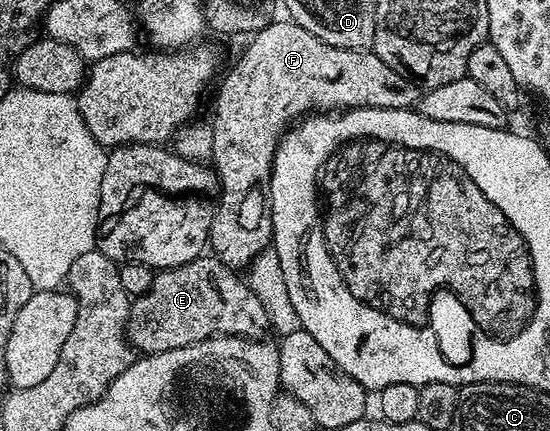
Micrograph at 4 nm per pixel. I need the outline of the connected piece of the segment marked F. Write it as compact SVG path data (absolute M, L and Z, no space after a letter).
M290 19L275 21L272 25L271 22L264 24L248 41L251 42L243 57L236 59L235 66L219 89L215 99L215 118L209 121L213 135L211 157L220 187L214 206L209 249L222 265L236 271L246 270L257 254L272 244L269 208L271 168L279 141L288 129L316 111L410 109L421 96L420 86L416 82L401 71L393 71L393 67L389 67L389 63L385 63L374 51L333 47Z

